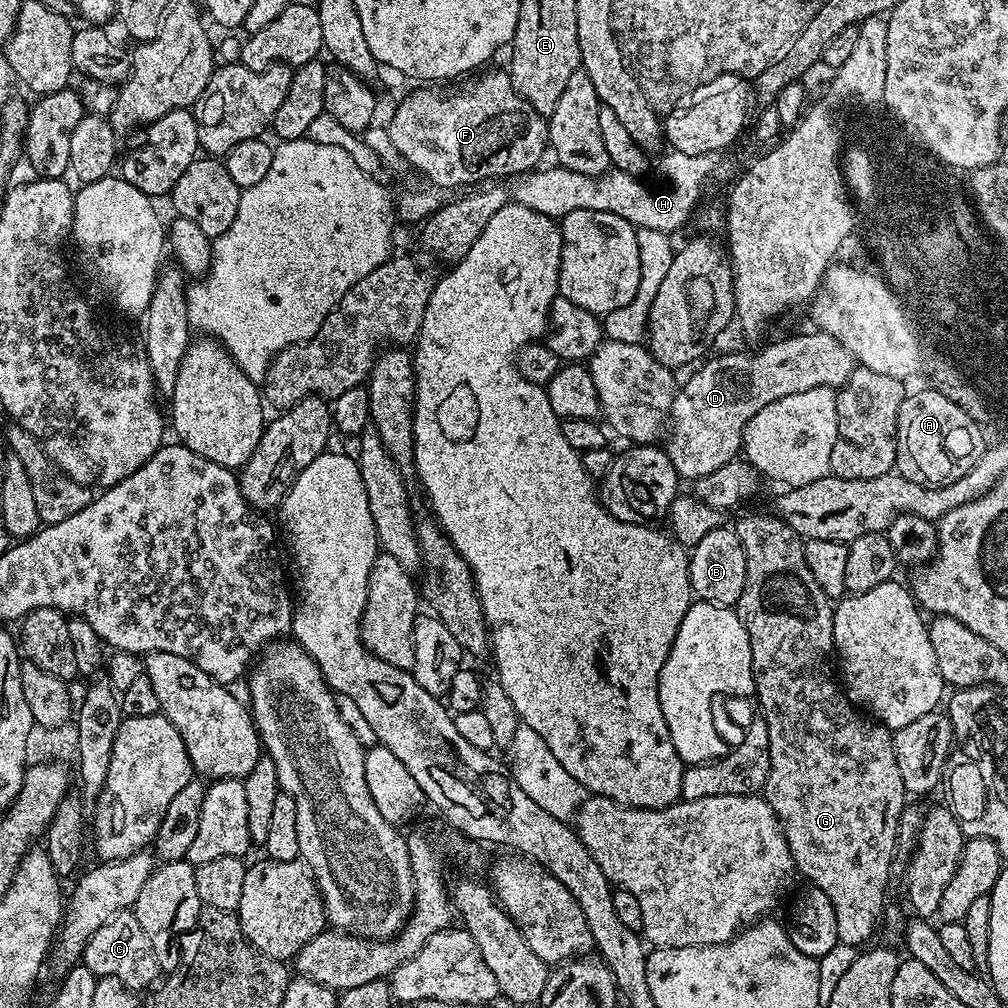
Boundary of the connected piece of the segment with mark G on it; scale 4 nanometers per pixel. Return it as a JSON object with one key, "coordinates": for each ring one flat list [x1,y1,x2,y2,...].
{"coordinates":[[752,512,749,516,741,518,734,524,734,531,742,542,742,550,746,554,746,582,742,594,735,602,736,613,746,626,746,634,750,634,750,654,752,655,752,669,754,670,754,682,756,690,755,699,760,699,762,719,766,722,766,734,770,738,770,774,764,783,763,797,768,801,770,810,774,814,784,837,790,848,790,854,796,863,796,872,804,875,807,883,818,890,822,890,830,903,834,906,835,917,838,924,838,940,841,945,864,944,872,936,876,928,876,915,884,908,884,895,888,892,888,878,892,874,892,859,898,853,898,837,896,831,900,825,900,816,906,807,906,793,902,786,902,774,898,774,898,758,894,754,894,742,892,741,893,729,887,728,869,718,857,705,848,699,842,691,841,685,832,677,832,664,828,659,833,659,834,645,832,635,834,634,834,622,832,613,834,611,833,601,814,582,814,574,810,574,810,566,806,566,804,557,804,540,797,532,790,530,786,522,782,522,775,514,767,516,764,512]]}

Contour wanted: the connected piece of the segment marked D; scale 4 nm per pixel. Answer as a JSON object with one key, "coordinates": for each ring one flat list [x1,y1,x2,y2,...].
{"coordinates":[[819,330,811,331,804,332,801,336,788,336,785,340,762,349,757,356,747,356,744,352,728,352,725,356,713,355,695,369,697,372,685,384,683,381,677,387,676,398,672,403,666,451,670,462,674,462,674,470,681,481,695,482,737,459,744,446,744,431,750,418,754,418,754,414,759,412,767,412,770,402,778,402,778,398,786,398,790,394,802,394,802,390,839,390,848,383,848,379,852,377,854,361,846,346,842,346,842,342,838,342,838,338,830,334]]}

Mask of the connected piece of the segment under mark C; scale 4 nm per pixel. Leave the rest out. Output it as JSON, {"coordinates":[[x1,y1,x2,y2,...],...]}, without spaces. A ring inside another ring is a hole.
{"coordinates":[[132,910,118,913,106,922,106,926,98,926,98,930,94,930,90,942,86,942,84,947,82,963,97,978,110,976,133,990,151,989,162,976,158,958,154,958,154,950,150,946,150,938,146,938,142,926,138,926,138,918]]}

